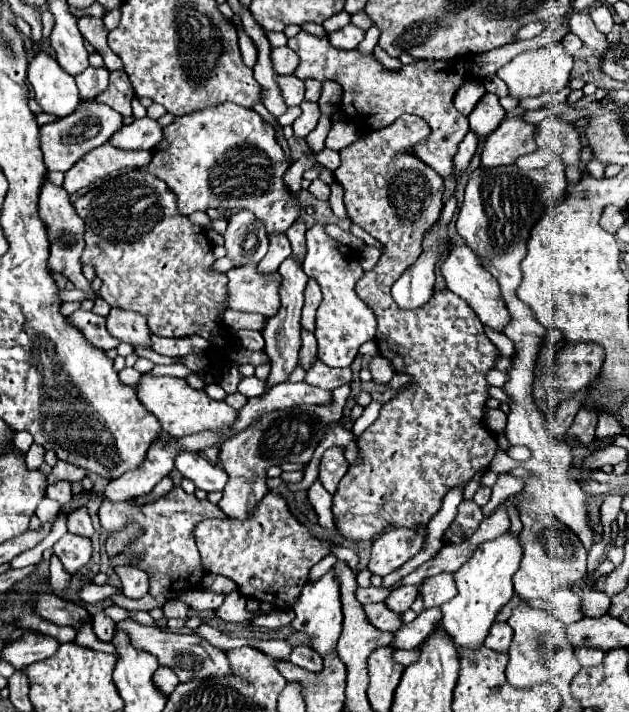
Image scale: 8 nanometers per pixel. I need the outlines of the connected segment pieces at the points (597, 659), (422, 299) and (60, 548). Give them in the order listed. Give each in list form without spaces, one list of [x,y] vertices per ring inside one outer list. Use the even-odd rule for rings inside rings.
[[[577,649],[575,657],[581,663],[581,667],[593,667],[593,665],[599,665],[603,661],[605,653],[597,651],[597,649]]]
[[[439,247],[429,249],[419,255],[417,263],[413,263],[393,285],[393,299],[401,309],[419,309],[429,303],[433,297],[435,285],[435,263],[439,259]]]
[[[65,533],[55,545],[53,553],[61,559],[67,573],[75,573],[91,559],[91,541],[85,537],[77,537],[73,533]]]

